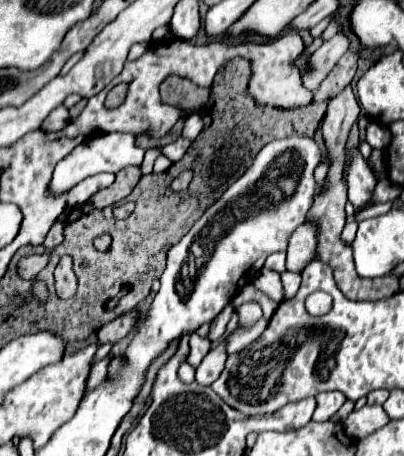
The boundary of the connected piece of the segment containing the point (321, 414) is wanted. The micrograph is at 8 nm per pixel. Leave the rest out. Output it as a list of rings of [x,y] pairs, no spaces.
[[[339,390],[317,394],[317,410],[313,414],[313,420],[317,422],[329,420],[343,406],[343,402],[345,402],[345,394]]]

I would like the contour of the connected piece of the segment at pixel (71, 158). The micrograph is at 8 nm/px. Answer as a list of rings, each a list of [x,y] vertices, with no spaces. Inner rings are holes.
[[[109,132],[109,134],[101,134],[97,138],[89,138],[89,140],[81,142],[69,156],[65,156],[55,166],[49,192],[59,196],[59,194],[65,194],[67,190],[71,190],[73,186],[77,186],[81,180],[85,180],[91,174],[97,174],[97,172],[113,172],[113,174],[117,174],[121,168],[125,168],[129,164],[137,164],[139,166],[143,162],[145,150],[137,147],[135,140],[136,136],[133,136],[133,134]]]

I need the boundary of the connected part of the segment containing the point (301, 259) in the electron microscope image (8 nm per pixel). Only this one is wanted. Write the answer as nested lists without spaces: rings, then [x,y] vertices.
[[[301,224],[291,234],[291,240],[289,240],[289,248],[287,248],[287,270],[301,272],[315,258],[315,246],[317,246],[315,226]]]

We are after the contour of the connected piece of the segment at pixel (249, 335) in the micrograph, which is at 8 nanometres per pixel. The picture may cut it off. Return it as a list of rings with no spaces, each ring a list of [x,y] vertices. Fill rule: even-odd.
[[[261,320],[261,322],[257,322],[251,330],[235,332],[235,334],[229,338],[227,354],[231,354],[231,352],[239,352],[239,350],[243,350],[245,346],[249,346],[251,342],[255,342],[255,340],[263,334],[263,330],[265,330],[265,328],[267,328],[267,322],[265,322],[265,320]]]

